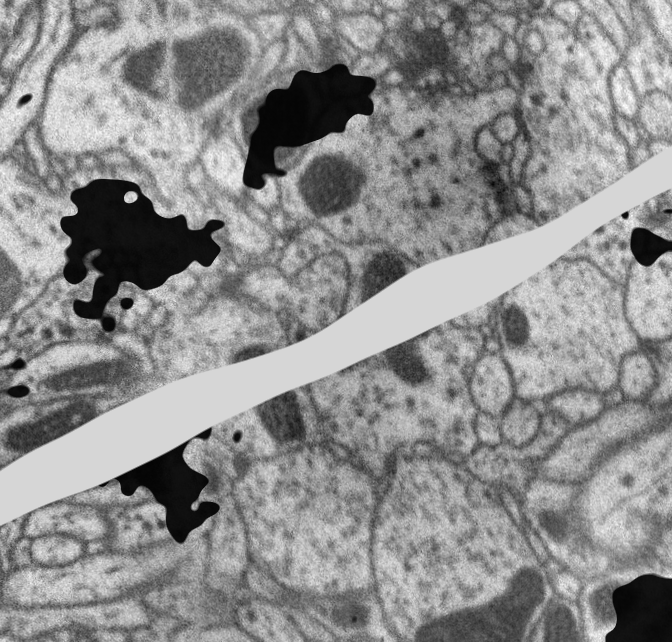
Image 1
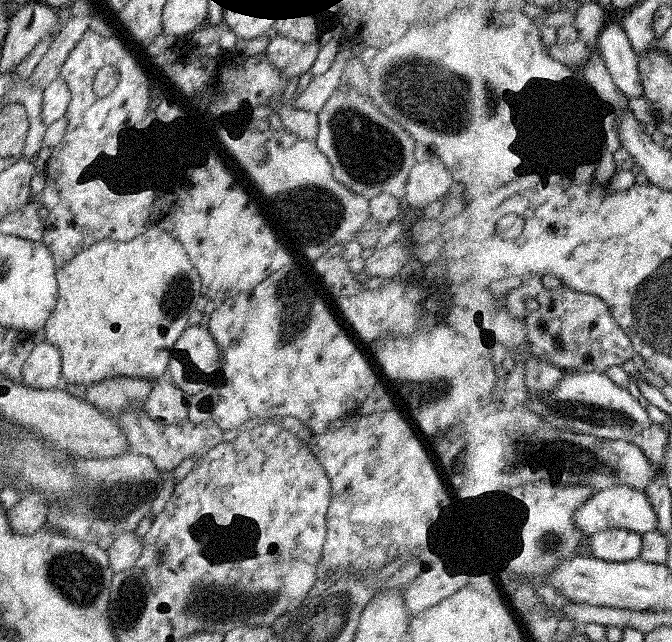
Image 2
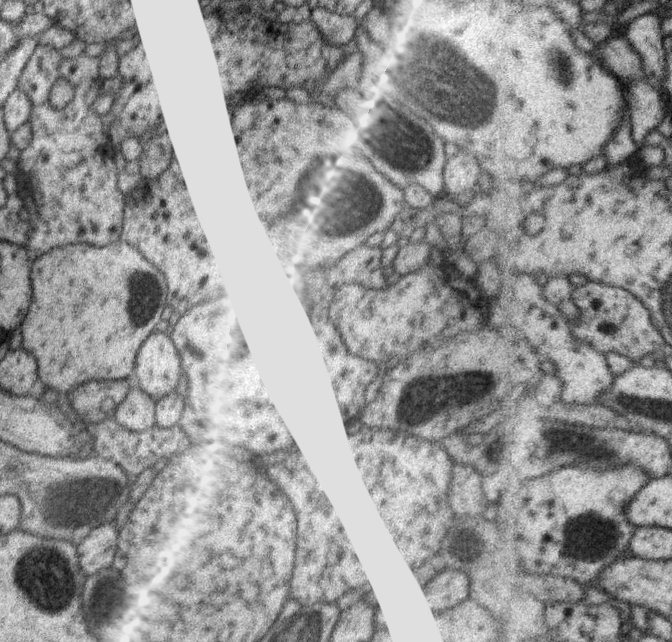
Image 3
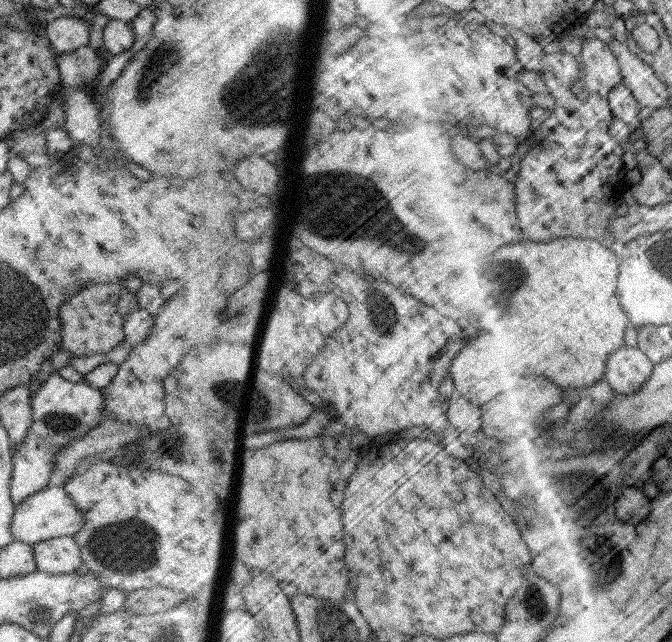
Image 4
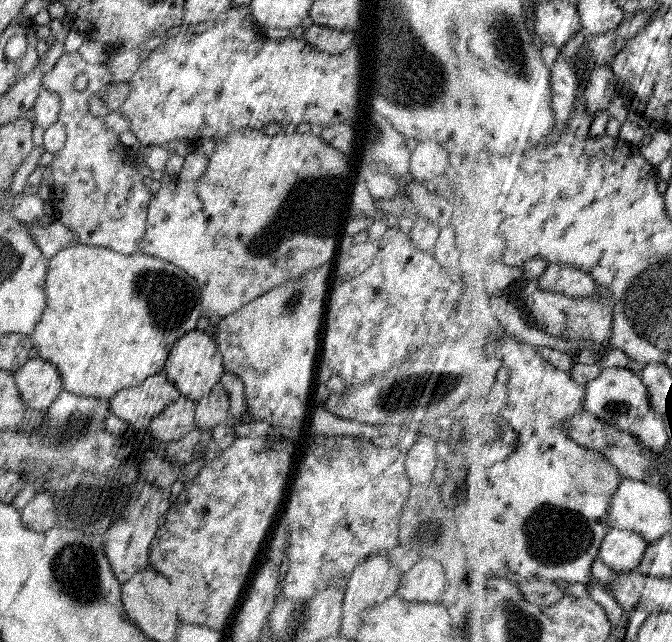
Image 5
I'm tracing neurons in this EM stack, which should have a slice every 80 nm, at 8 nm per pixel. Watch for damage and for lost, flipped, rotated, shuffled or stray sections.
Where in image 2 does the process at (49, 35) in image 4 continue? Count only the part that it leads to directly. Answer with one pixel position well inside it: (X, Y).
(619, 56)

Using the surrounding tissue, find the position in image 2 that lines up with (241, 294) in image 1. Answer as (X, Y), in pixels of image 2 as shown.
(411, 313)

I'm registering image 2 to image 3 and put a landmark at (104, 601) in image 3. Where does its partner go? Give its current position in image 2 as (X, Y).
(130, 598)

